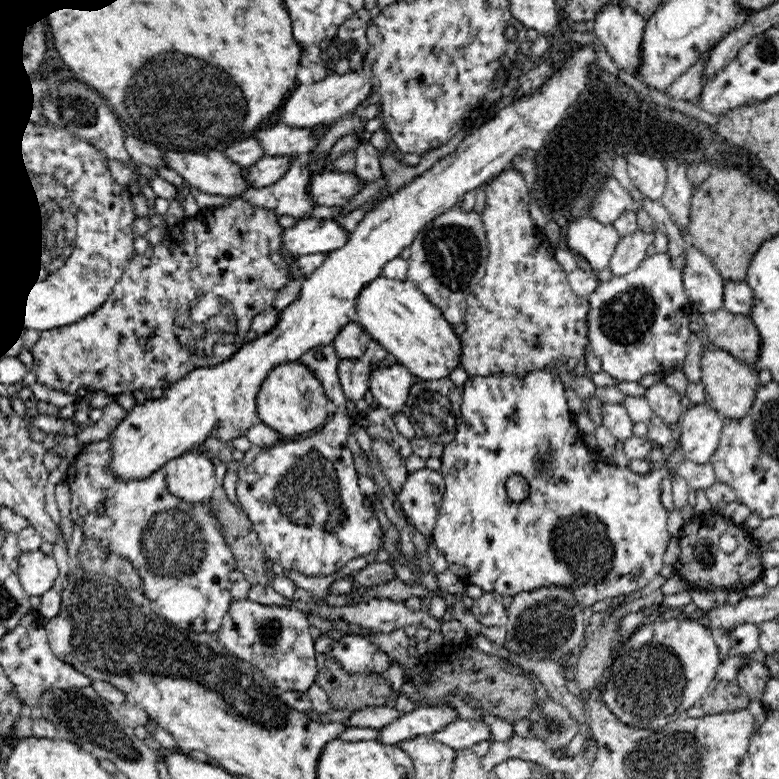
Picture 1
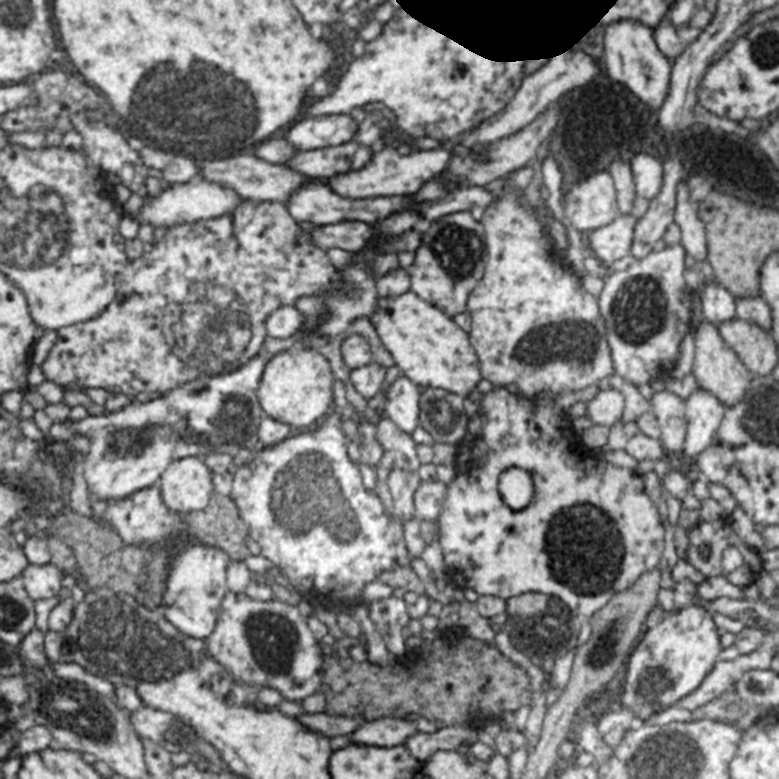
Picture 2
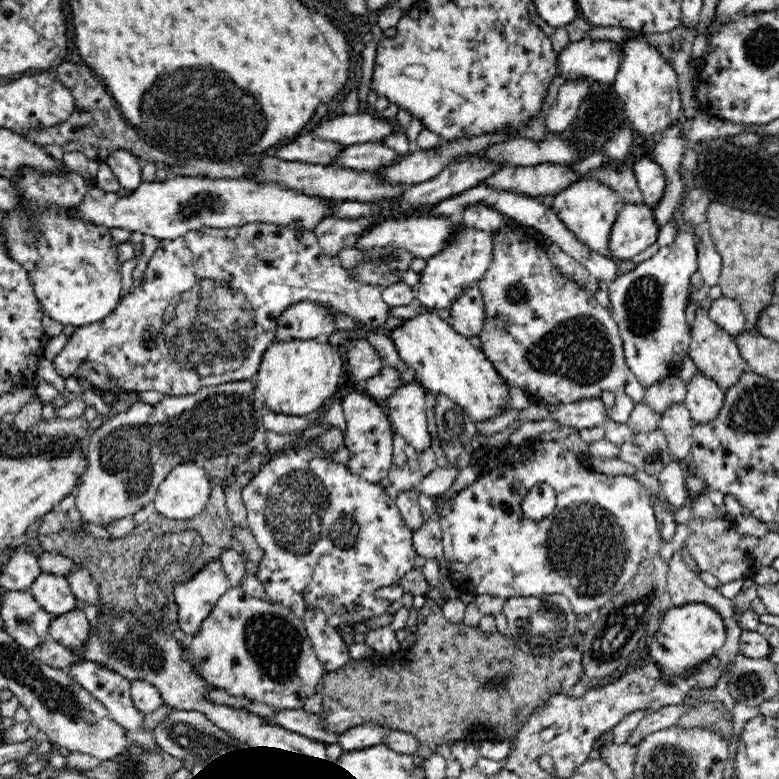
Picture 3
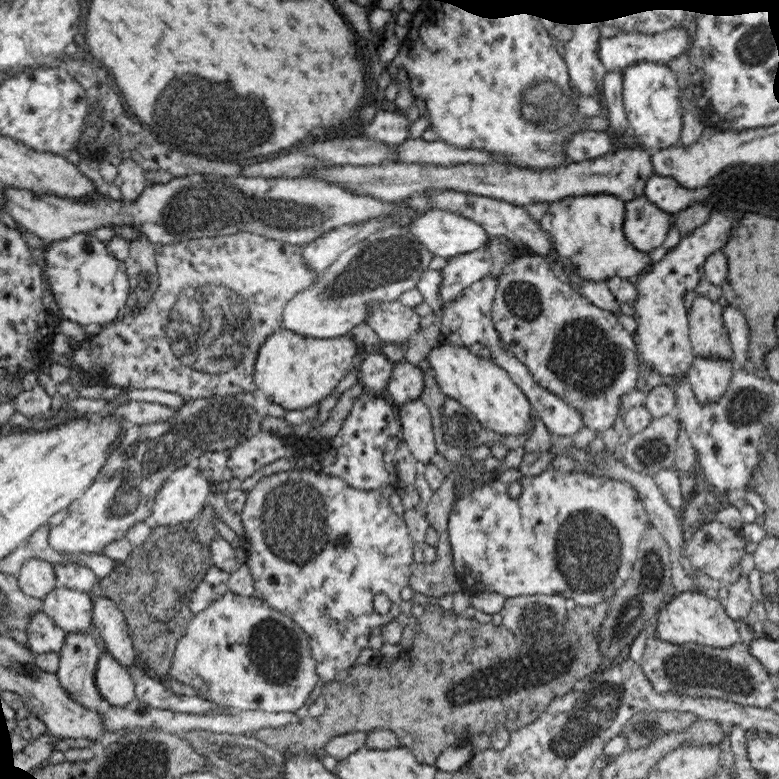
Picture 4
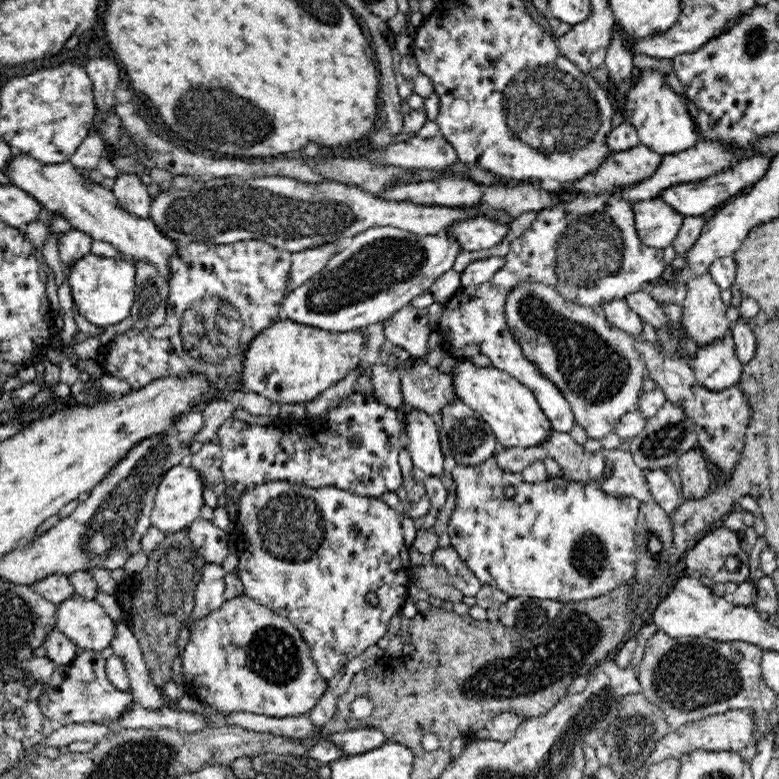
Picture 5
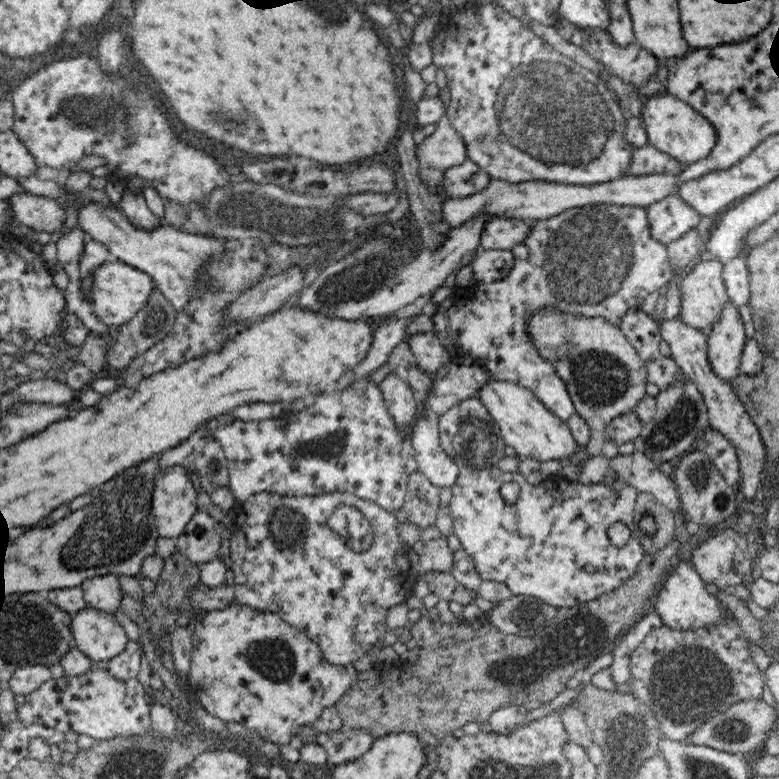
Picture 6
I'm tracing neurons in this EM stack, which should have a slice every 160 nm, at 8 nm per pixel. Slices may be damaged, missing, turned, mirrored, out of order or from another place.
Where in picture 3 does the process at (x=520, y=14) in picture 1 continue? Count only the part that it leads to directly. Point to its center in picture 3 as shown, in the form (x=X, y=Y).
(x=553, y=1)

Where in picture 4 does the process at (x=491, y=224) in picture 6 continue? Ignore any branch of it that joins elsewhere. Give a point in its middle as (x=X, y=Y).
(x=444, y=233)

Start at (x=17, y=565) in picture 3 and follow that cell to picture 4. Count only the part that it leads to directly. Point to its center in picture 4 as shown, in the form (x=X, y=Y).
(x=37, y=578)

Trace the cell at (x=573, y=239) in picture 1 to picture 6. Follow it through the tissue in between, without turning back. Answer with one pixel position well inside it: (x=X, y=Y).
(x=669, y=219)

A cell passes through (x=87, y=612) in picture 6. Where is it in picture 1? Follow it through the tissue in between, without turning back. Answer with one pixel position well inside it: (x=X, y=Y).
(x=37, y=572)

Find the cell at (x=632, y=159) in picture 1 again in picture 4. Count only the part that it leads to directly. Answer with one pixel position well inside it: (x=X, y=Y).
(x=664, y=192)

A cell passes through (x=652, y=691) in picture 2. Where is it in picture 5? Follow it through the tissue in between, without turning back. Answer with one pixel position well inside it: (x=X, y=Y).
(x=692, y=610)

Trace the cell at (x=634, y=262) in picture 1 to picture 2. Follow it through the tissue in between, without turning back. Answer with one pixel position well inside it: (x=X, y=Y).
(x=650, y=229)

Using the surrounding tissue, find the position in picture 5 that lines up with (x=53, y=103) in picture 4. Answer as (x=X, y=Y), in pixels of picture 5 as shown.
(x=53, y=103)

